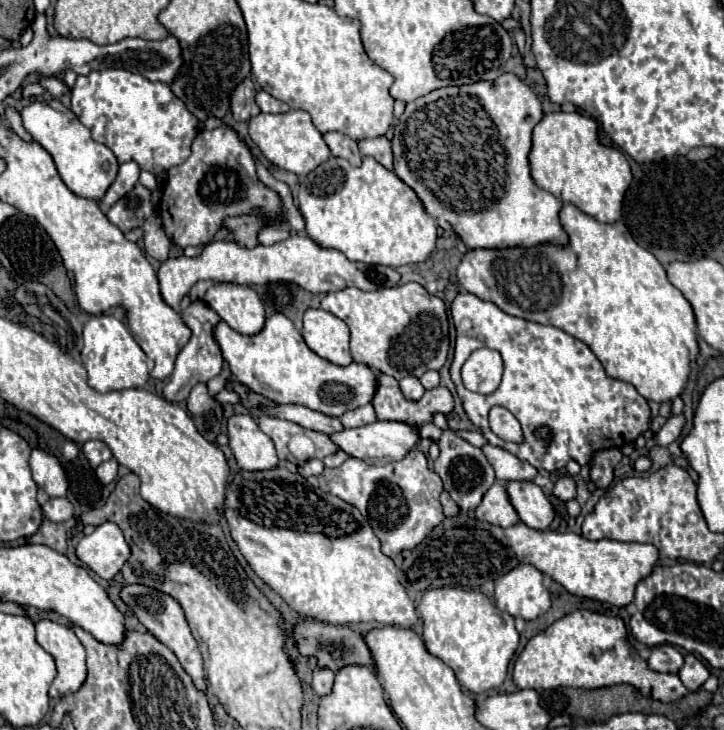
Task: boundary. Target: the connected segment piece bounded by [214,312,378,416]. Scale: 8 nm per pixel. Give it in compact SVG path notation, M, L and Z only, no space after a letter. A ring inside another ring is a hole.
M280 312L268 316L264 328L254 336L240 334L226 322L218 322L214 338L232 376L252 392L258 392L278 404L298 404L328 416L342 416L348 410L372 402L378 372L356 362L342 368L320 358L306 346L302 334Z

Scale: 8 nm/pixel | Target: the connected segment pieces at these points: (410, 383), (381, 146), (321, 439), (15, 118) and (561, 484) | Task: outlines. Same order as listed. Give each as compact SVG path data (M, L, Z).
M406 376L400 380L400 388L404 392L406 398L410 400L418 400L424 394L424 386L420 384L420 380L416 376Z
M378 136L372 140L358 140L358 148L360 148L362 156L372 156L382 166L392 170L392 148L390 148L386 136Z
M306 430L306 436L310 436L312 442L316 444L316 458L318 460L322 460L324 456L334 454L338 450L338 446L332 444L332 440L330 440L328 434L320 434L320 432L314 432L314 430Z
M6 106L6 108L4 108L4 116L6 116L8 126L10 126L22 140L30 140L30 138L32 138L32 136L24 130L22 120L20 120L20 112L18 112L14 106Z
M560 476L558 482L554 484L552 492L554 492L556 498L566 502L566 500L572 500L576 496L576 484L574 484L574 480L570 476Z

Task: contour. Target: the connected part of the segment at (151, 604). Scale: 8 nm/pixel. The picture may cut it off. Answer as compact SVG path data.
M126 584L122 590L120 590L120 598L122 602L134 612L134 616L148 628L150 634L154 634L162 644L166 644L180 660L180 664L184 666L184 670L192 676L194 684L200 688L200 690L206 690L206 684L204 684L204 666L202 666L202 656L200 656L200 650L198 650L198 644L190 632L190 626L188 626L188 620L184 616L184 610L182 606L168 594L156 590L156 588L150 588L150 586L144 586L144 584Z

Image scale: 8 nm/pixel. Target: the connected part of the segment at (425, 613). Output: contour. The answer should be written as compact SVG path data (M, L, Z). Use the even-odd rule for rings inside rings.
M452 586L430 588L424 592L416 612L424 622L422 638L428 652L454 670L464 690L482 694L504 682L520 638L514 628L514 618L508 612L500 612L486 594Z

